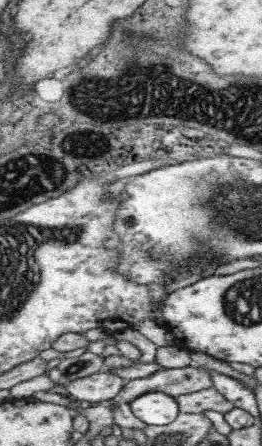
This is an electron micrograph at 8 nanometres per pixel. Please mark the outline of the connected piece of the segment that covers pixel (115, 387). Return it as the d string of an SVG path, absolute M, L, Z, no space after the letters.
M100 372L78 378L68 385L64 385L60 391L75 402L88 400L88 402L98 404L116 398L124 389L126 382L127 380L114 373Z

